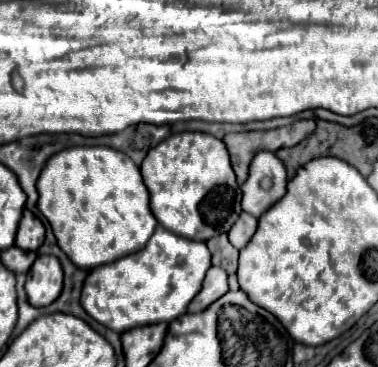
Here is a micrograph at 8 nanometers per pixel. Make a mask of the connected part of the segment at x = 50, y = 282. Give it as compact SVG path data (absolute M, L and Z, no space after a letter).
M40 255L28 271L26 295L34 307L48 307L62 293L62 265L54 255Z

